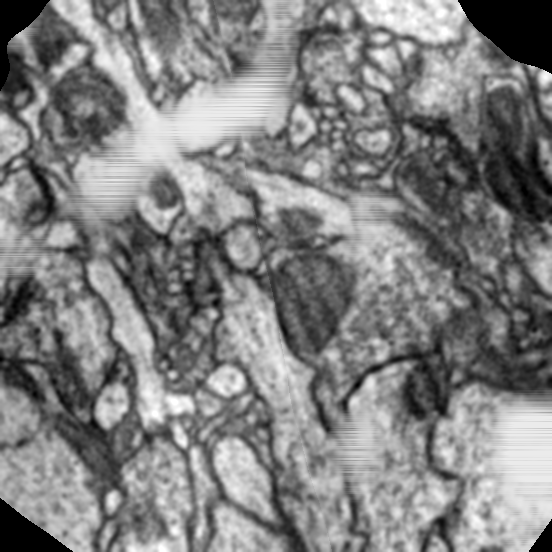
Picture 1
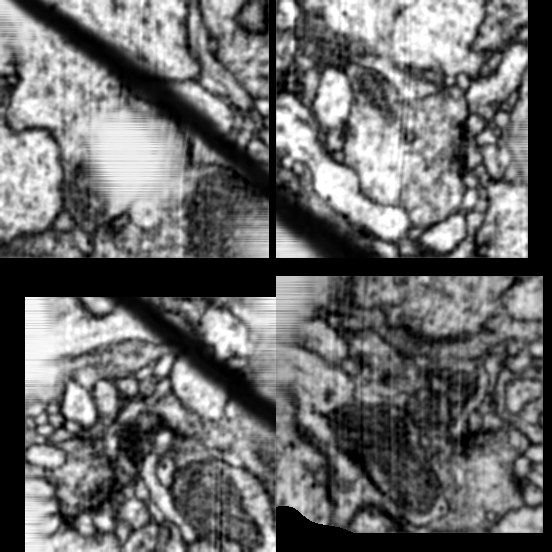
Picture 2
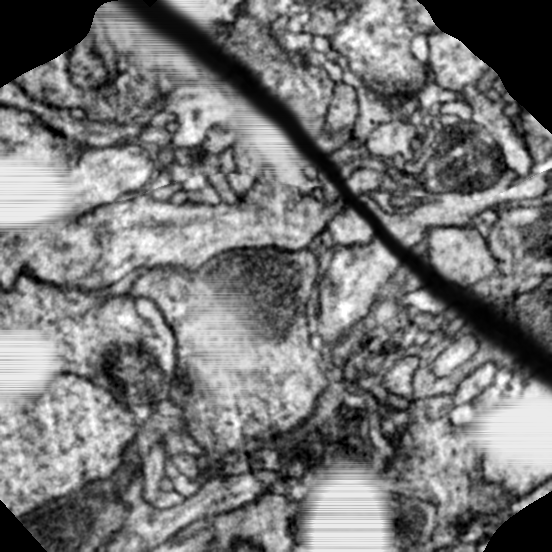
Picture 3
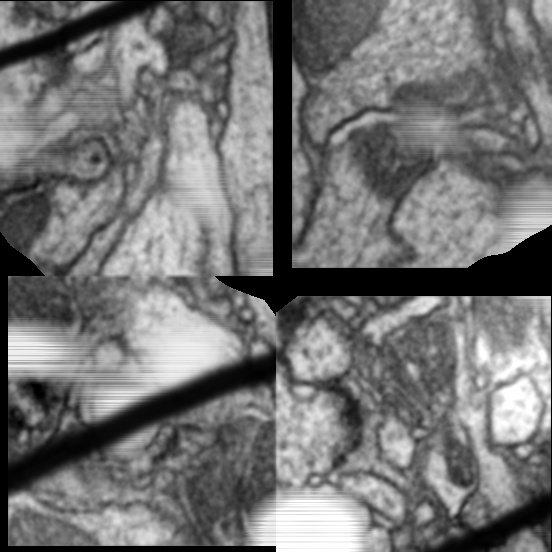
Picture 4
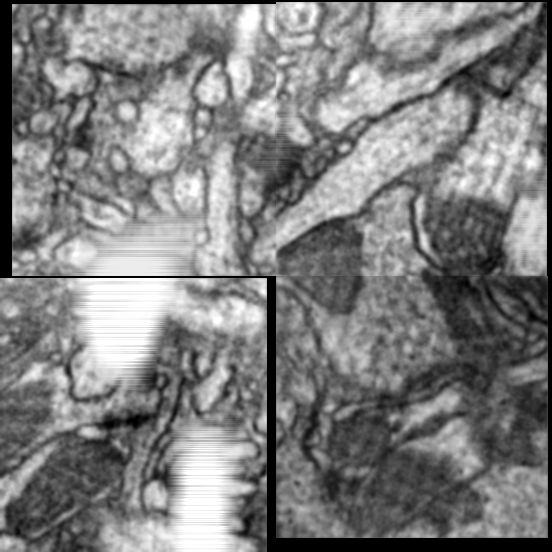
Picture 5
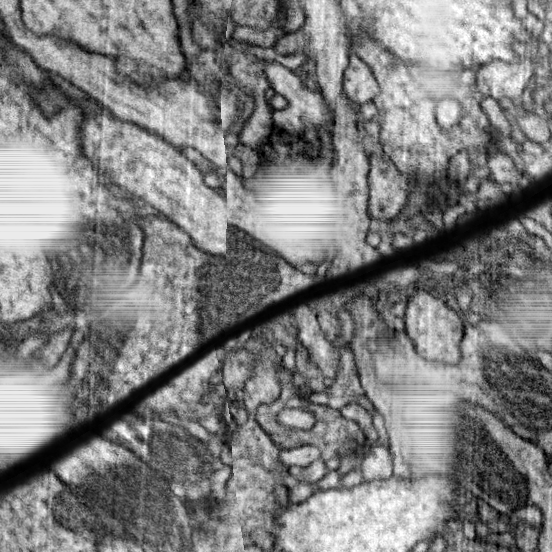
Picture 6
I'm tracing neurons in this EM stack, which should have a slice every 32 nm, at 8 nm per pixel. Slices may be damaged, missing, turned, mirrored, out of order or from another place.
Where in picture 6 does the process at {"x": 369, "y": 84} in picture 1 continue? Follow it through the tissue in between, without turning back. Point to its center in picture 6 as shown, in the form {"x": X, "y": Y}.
{"x": 305, "y": 456}

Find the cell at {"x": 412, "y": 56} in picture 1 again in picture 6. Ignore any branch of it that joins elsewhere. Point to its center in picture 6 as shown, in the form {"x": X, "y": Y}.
{"x": 305, "y": 490}

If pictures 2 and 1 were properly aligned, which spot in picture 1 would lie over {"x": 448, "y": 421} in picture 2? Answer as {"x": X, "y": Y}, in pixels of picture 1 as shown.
{"x": 446, "y": 154}

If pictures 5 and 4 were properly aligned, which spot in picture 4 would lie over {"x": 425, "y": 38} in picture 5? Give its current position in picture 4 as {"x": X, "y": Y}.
{"x": 186, "y": 248}

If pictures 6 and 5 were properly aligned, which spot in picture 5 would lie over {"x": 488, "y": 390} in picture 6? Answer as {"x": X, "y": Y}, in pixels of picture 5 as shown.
{"x": 45, "y": 422}

